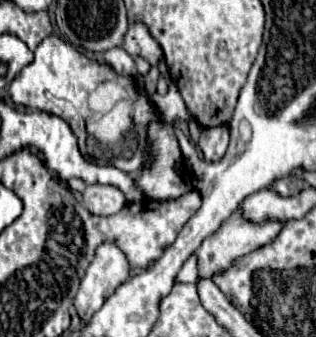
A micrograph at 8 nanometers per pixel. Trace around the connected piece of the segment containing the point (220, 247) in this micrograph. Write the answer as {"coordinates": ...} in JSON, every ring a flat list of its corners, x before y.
{"coordinates":[[236,208,234,214,228,216,228,220,222,222,222,226,212,234,208,236,202,246,196,250,198,254,198,276,206,276,206,278,212,278,216,272,222,272,226,268,232,266,232,262,264,244,270,244,270,240,274,240,280,230,282,230,284,222,280,220,264,220,262,224,254,224,250,220,242,220,242,210]]}

